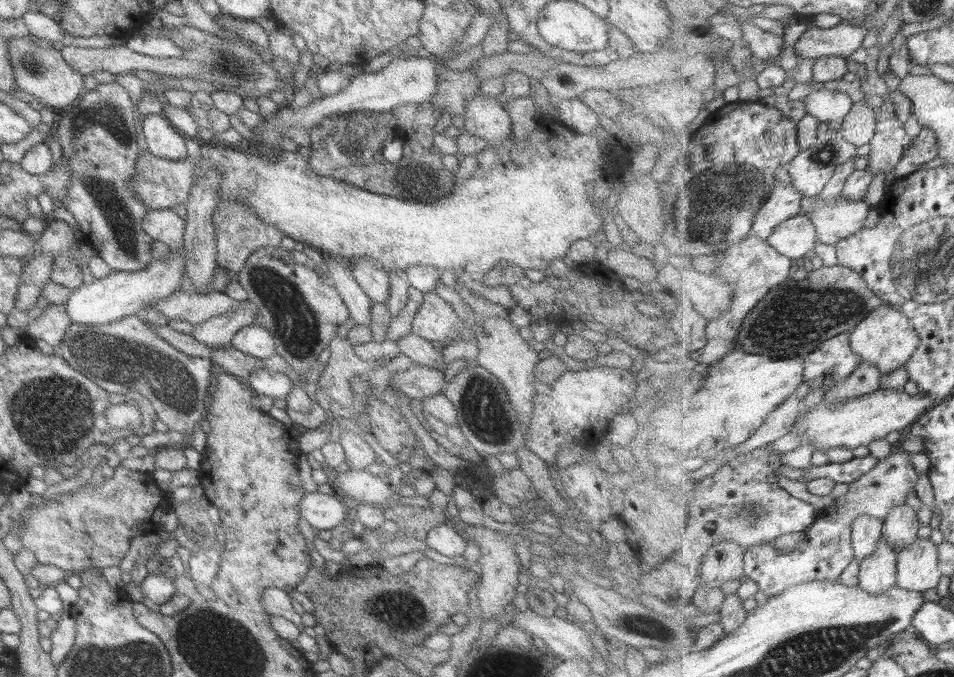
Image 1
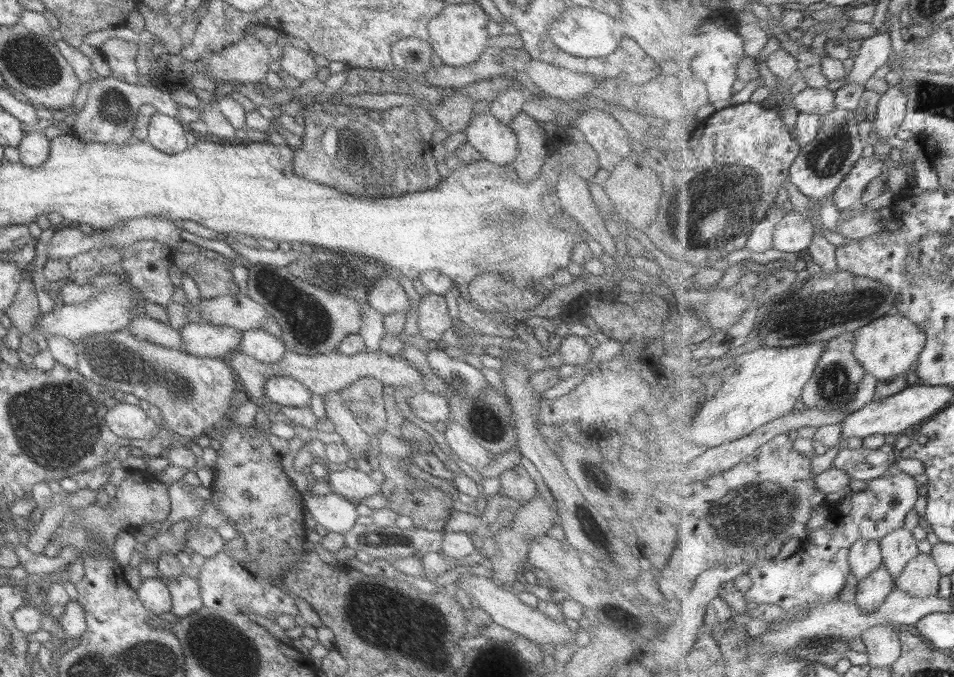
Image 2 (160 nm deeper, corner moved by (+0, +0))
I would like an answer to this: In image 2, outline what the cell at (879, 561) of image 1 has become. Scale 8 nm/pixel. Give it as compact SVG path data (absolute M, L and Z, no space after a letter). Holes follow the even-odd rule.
M882 564L858 584L857 605L866 614L875 612L885 605L885 600L894 590L894 578L890 570Z

